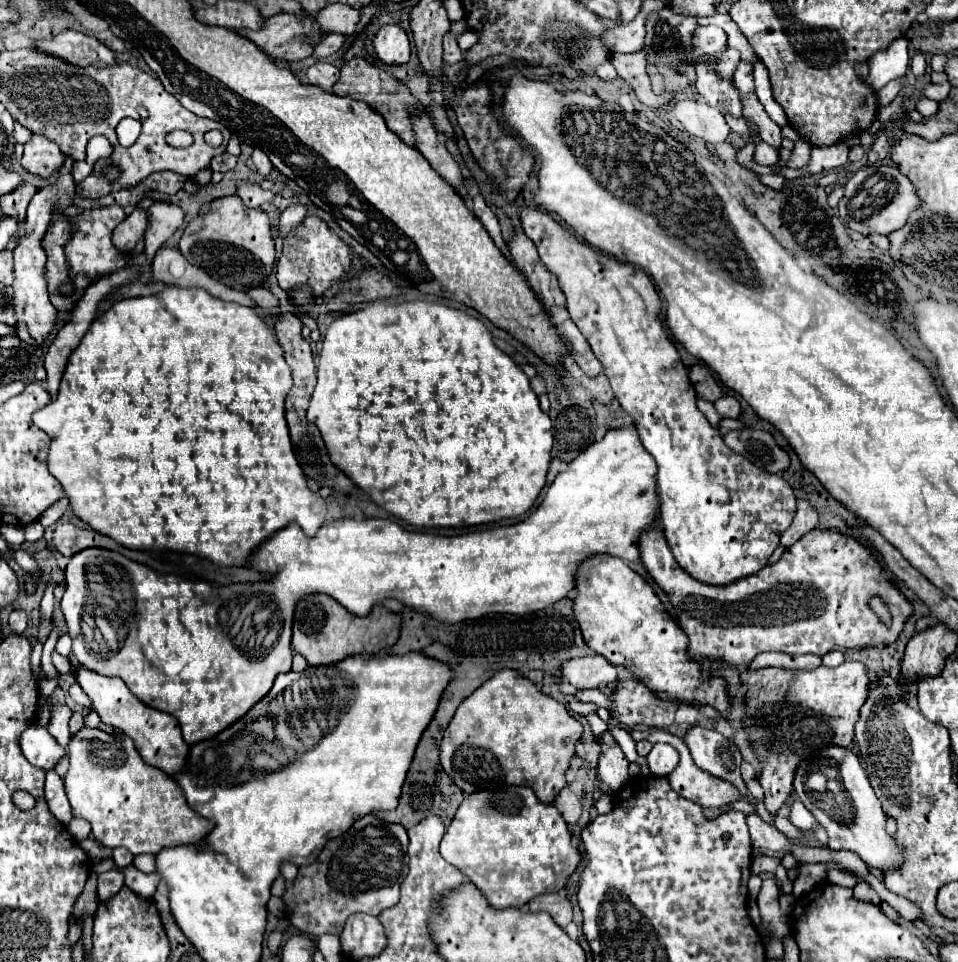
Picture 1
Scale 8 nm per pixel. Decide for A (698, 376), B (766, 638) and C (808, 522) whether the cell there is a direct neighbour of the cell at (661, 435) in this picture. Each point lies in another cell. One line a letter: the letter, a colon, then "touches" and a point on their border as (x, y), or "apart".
A: touches (692, 384)
B: touches (693, 576)
C: touches (791, 521)

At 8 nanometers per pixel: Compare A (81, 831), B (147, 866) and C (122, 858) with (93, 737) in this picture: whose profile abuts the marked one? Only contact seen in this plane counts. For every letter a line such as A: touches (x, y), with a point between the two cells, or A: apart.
A: touches (82, 818)
B: touches (144, 853)
C: touches (124, 847)

